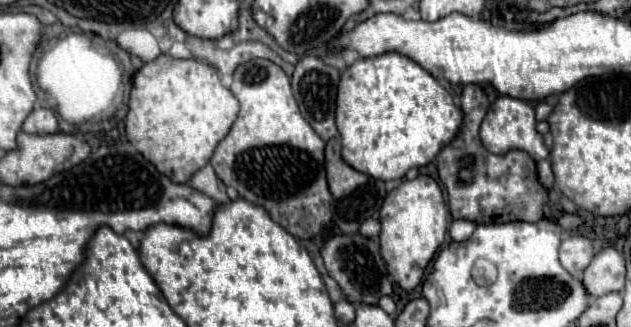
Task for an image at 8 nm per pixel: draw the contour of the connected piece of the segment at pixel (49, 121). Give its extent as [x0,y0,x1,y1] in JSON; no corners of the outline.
[22,106,60,134]

